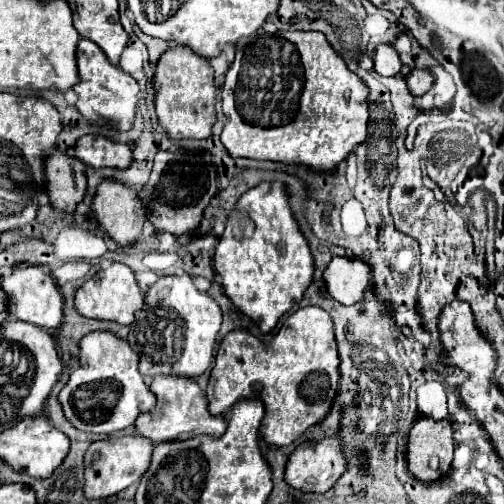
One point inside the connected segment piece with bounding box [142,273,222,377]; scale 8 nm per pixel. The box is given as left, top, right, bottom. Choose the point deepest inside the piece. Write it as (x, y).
(201, 315)

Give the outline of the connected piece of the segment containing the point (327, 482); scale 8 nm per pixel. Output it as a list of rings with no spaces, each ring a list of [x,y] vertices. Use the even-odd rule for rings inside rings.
[[[338,433],[326,435],[320,443],[304,443],[296,451],[292,451],[286,463],[286,481],[294,489],[312,491],[312,493],[326,493],[346,471],[348,471],[348,457],[344,453],[344,441]]]

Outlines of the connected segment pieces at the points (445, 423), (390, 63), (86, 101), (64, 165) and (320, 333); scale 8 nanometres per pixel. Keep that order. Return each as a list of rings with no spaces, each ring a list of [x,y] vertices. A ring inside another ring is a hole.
[[[420,417],[408,435],[406,459],[410,473],[420,481],[436,481],[450,471],[454,453],[454,429],[450,419]],[[438,457],[438,469],[430,469],[430,459]]]
[[[392,45],[376,47],[374,69],[376,69],[376,73],[380,73],[384,77],[396,77],[402,69],[402,61],[398,57],[398,51]]]
[[[88,39],[78,41],[76,49],[76,61],[78,61],[78,75],[80,81],[72,87],[78,95],[78,111],[88,119],[88,123],[96,125],[114,125],[120,131],[128,131],[136,119],[136,103],[140,95],[140,85],[134,77],[124,73],[120,67],[112,65],[106,55],[100,51],[100,47]]]
[[[54,149],[46,159],[46,191],[52,207],[74,211],[86,195],[86,165],[66,151]]]
[[[302,307],[292,315],[288,315],[270,343],[260,343],[260,339],[252,335],[248,329],[234,329],[222,339],[216,355],[216,363],[210,373],[210,381],[206,389],[210,411],[214,415],[224,415],[236,401],[256,397],[264,401],[266,407],[266,415],[260,425],[260,435],[274,447],[290,445],[310,425],[322,421],[330,411],[338,391],[338,365],[340,365],[340,357],[338,357],[338,347],[334,337],[334,323],[332,317],[320,307]]]

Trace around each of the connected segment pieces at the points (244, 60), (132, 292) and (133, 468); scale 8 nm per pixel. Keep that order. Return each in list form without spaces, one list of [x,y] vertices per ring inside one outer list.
[[[286,31],[286,33],[262,33],[256,37],[250,37],[242,41],[236,49],[236,59],[230,65],[226,73],[226,83],[222,87],[222,111],[226,117],[224,131],[220,135],[220,141],[228,149],[232,157],[252,157],[252,159],[270,159],[270,161],[284,161],[284,163],[302,163],[316,171],[330,171],[334,169],[358,143],[366,139],[366,127],[368,127],[368,87],[346,67],[346,63],[336,55],[336,51],[330,47],[326,35],[318,31]]]
[[[112,263],[108,269],[98,271],[76,291],[76,311],[90,319],[106,319],[122,325],[130,325],[138,309],[144,307],[144,295],[138,287],[134,271],[124,263]]]
[[[120,435],[120,437],[108,437],[102,441],[94,441],[86,451],[86,483],[84,493],[88,499],[100,499],[120,493],[122,489],[136,483],[144,471],[150,465],[154,443],[140,435]]]

